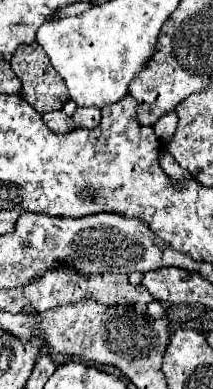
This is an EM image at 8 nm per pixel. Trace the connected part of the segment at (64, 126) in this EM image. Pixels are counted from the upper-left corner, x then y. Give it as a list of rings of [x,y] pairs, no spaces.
[[[55,110],[55,112],[47,112],[43,114],[43,122],[55,132],[55,134],[67,134],[75,128],[75,122],[71,116],[67,116],[63,110]]]

